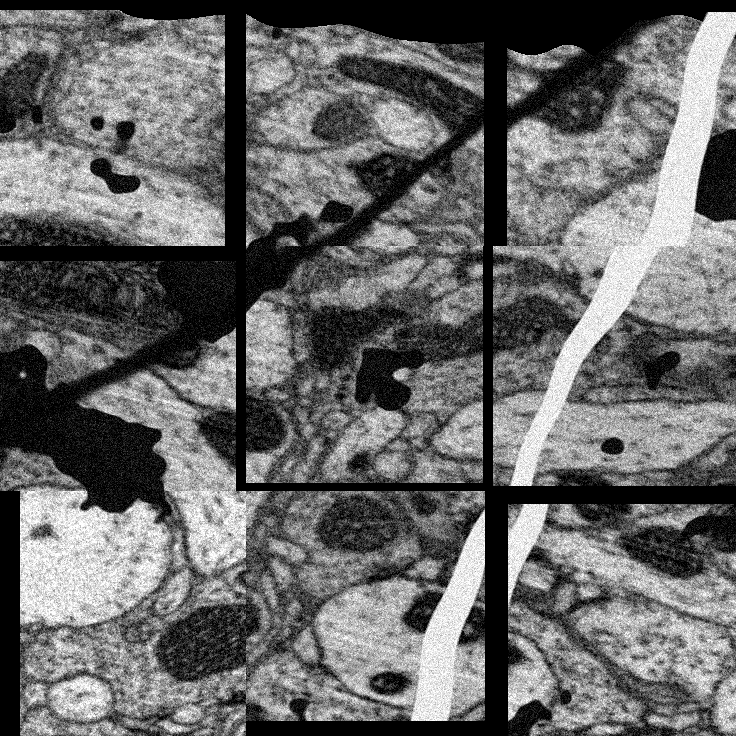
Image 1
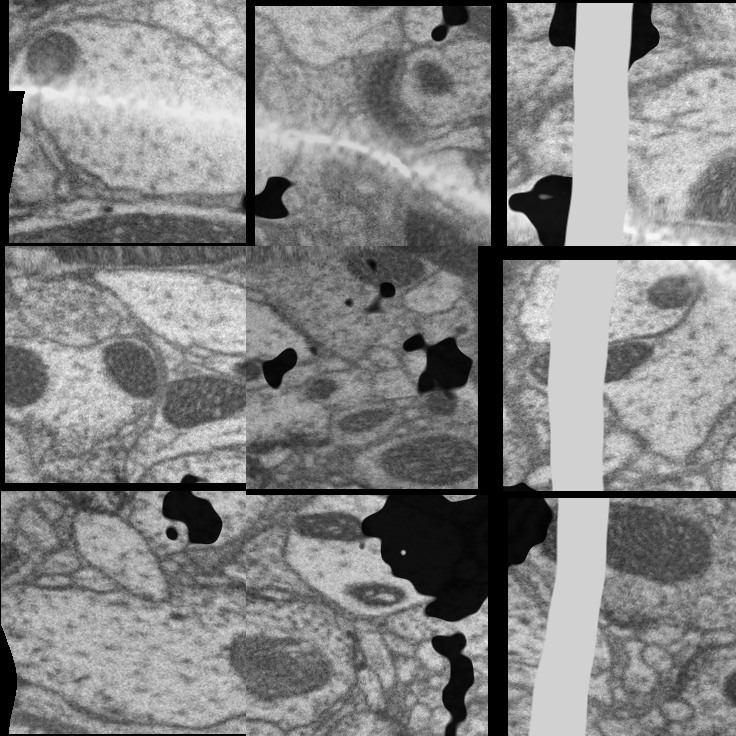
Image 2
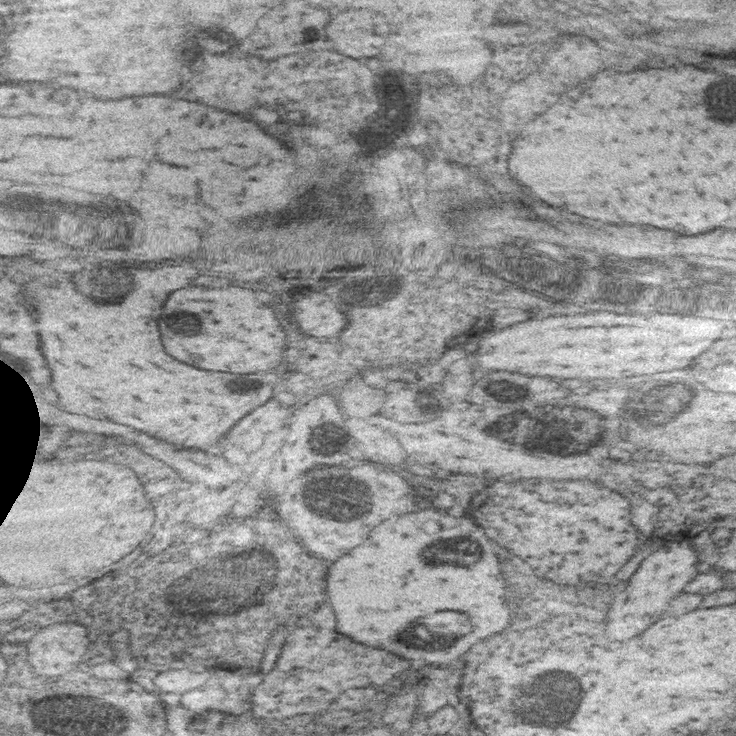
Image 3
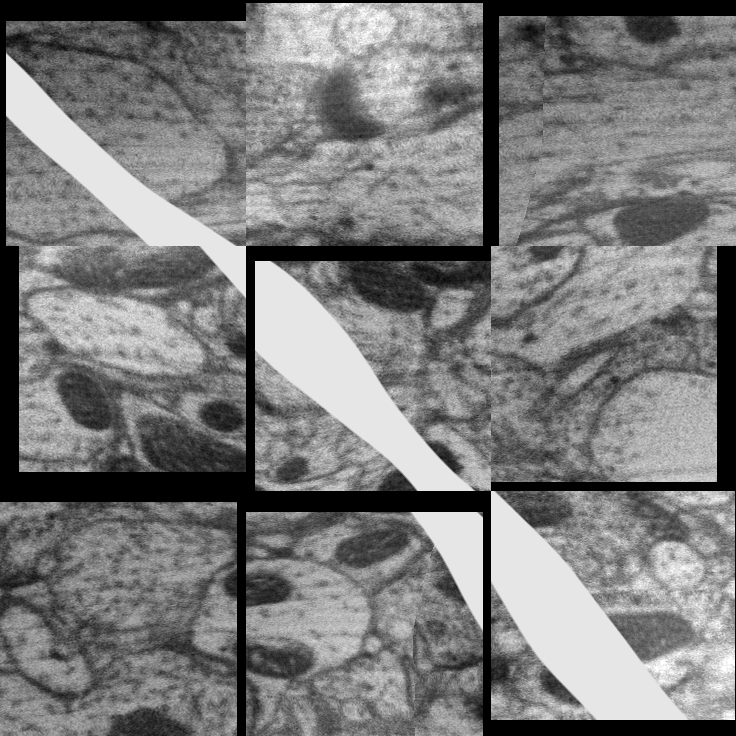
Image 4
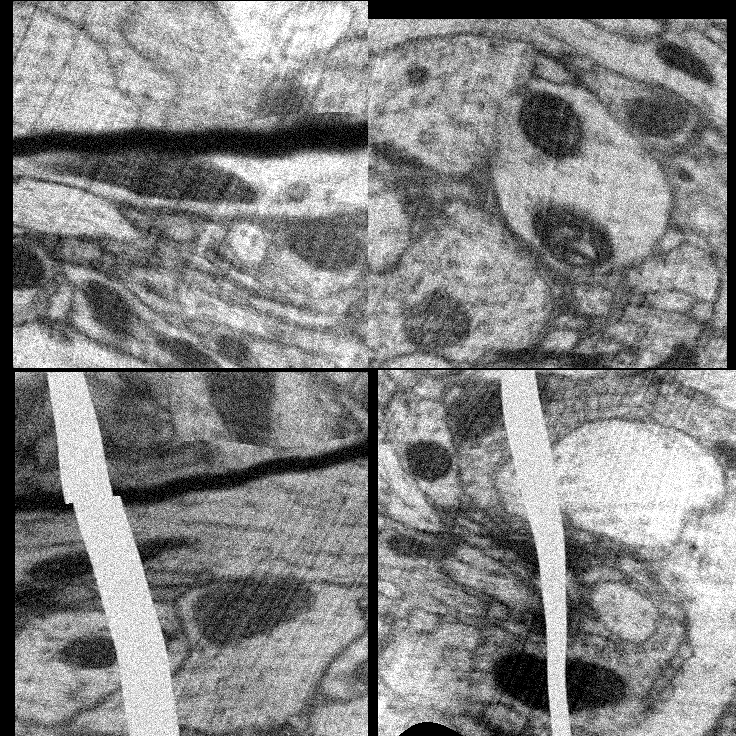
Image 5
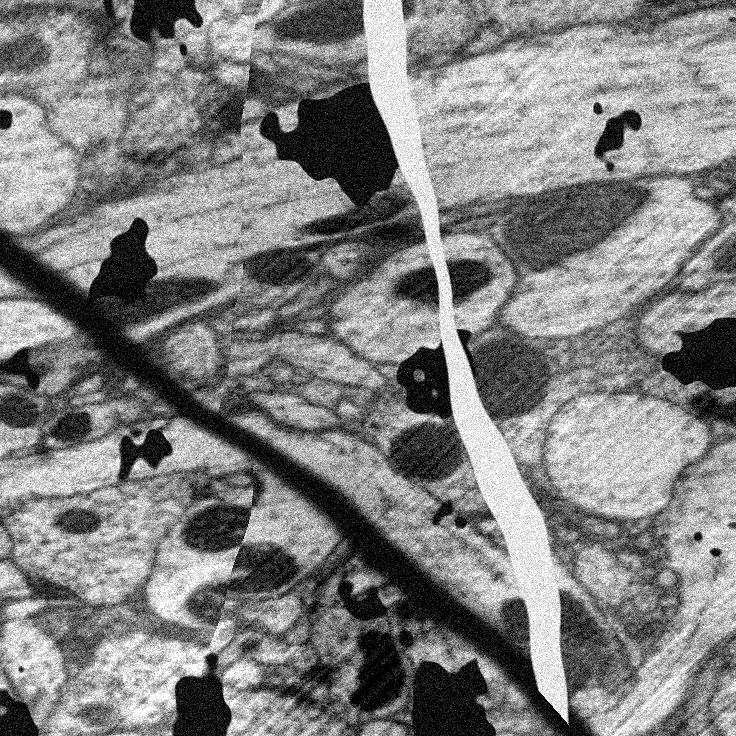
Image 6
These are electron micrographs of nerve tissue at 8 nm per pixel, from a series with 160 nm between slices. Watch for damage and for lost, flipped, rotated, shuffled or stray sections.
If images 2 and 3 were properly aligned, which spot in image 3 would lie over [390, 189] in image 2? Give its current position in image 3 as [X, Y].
[412, 198]

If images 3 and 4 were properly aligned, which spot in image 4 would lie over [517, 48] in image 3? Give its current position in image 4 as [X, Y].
[220, 59]

